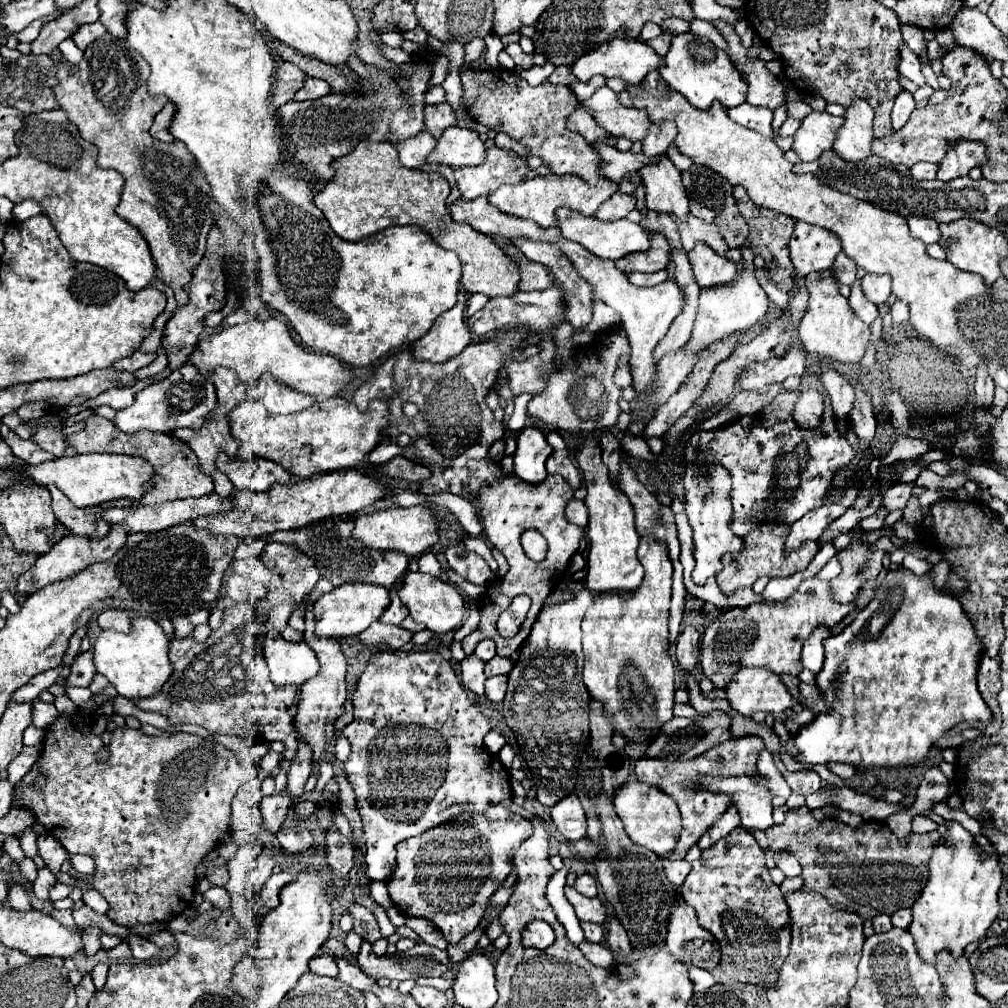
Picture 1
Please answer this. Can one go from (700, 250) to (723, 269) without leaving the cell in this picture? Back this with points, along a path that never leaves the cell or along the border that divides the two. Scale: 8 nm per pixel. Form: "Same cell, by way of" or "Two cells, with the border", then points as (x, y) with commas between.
Same cell, by way of (714, 262)

